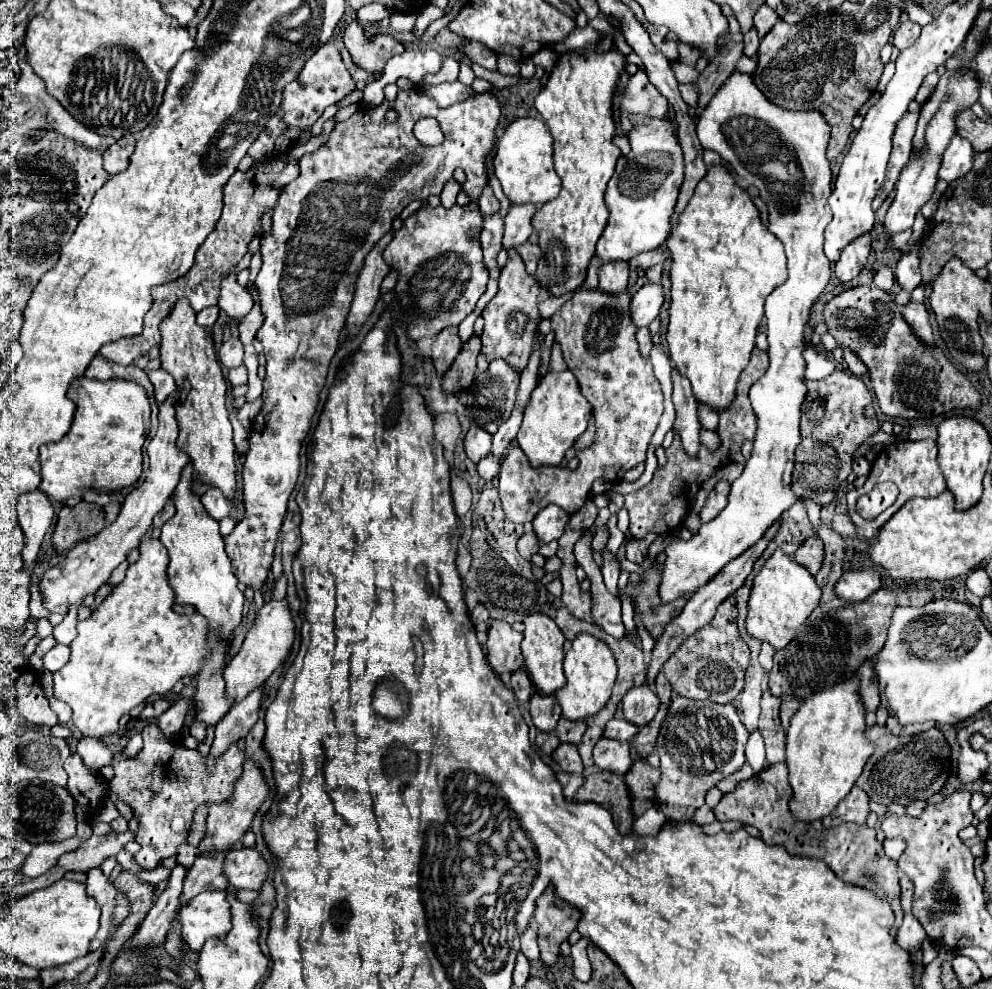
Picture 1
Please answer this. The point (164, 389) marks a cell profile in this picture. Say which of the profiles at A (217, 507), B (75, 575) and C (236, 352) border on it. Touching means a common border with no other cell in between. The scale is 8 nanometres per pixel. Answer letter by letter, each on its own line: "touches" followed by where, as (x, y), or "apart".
A: apart
B: touches (168, 395)
C: apart

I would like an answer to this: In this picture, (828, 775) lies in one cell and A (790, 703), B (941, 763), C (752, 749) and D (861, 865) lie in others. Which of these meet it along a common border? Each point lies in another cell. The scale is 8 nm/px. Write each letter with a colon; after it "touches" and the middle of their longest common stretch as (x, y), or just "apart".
A: touches (792, 715)
B: touches (868, 757)
C: apart
D: touches (791, 798)

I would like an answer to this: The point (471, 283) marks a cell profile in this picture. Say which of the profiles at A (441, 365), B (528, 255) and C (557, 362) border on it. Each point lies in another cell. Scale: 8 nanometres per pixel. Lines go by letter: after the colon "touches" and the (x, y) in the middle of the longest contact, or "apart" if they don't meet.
A: touches (445, 328)
B: apart
C: apart

